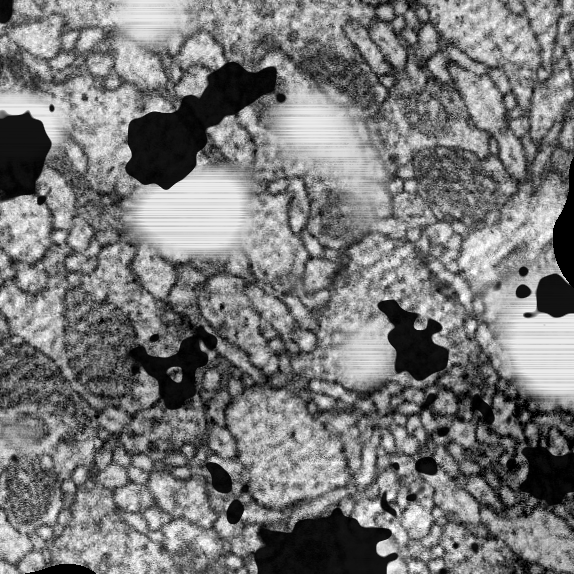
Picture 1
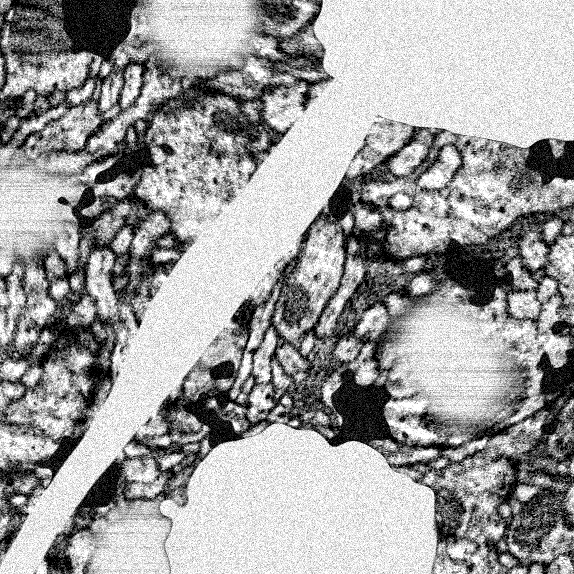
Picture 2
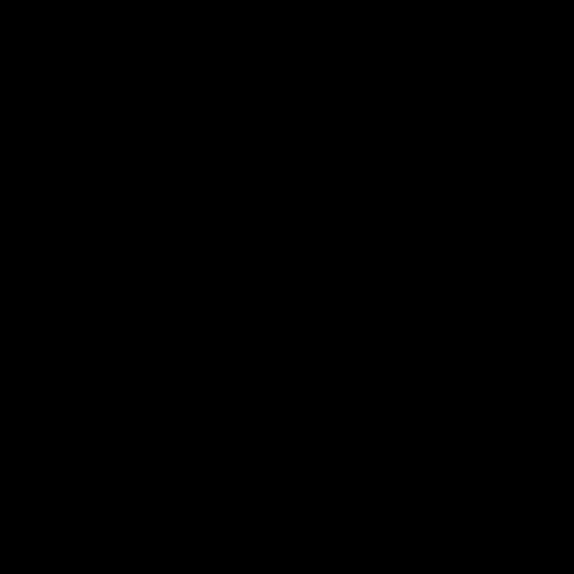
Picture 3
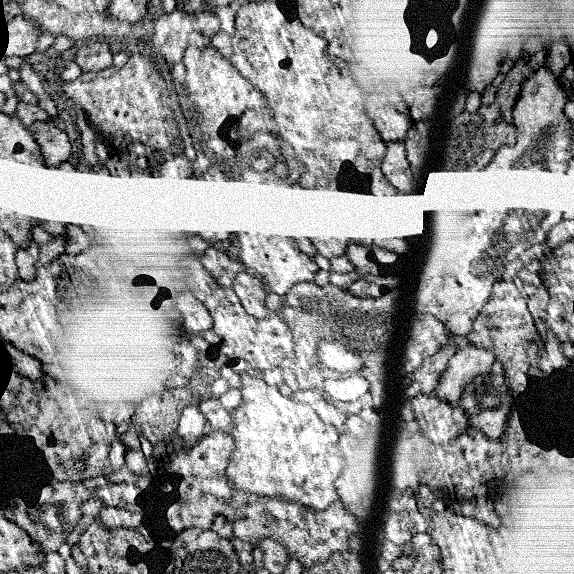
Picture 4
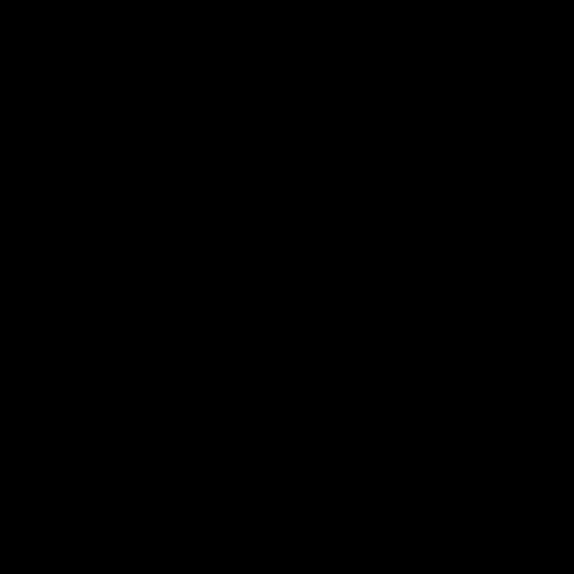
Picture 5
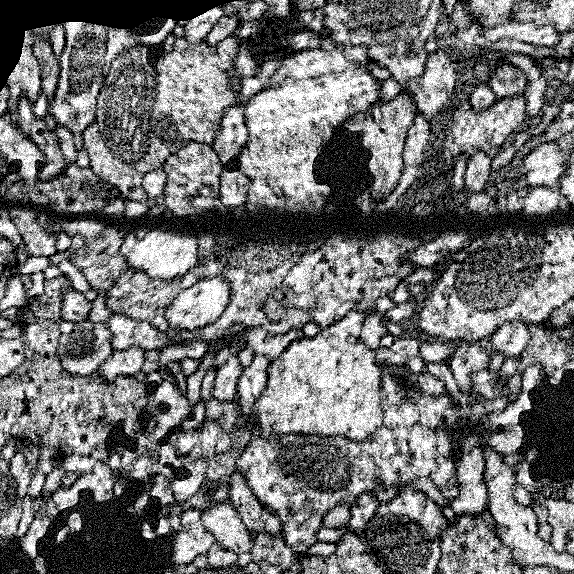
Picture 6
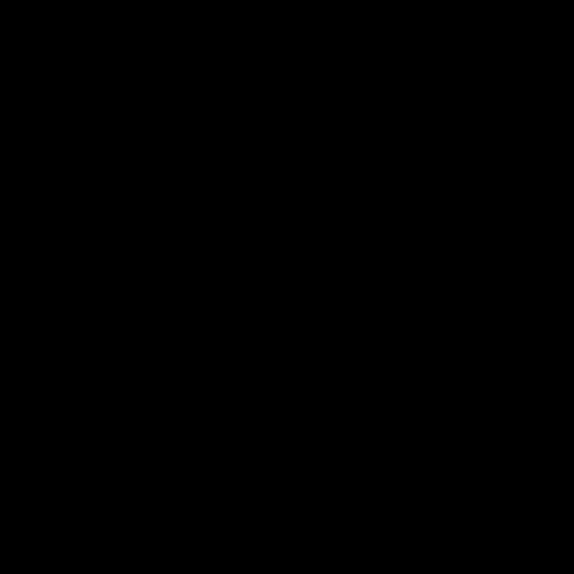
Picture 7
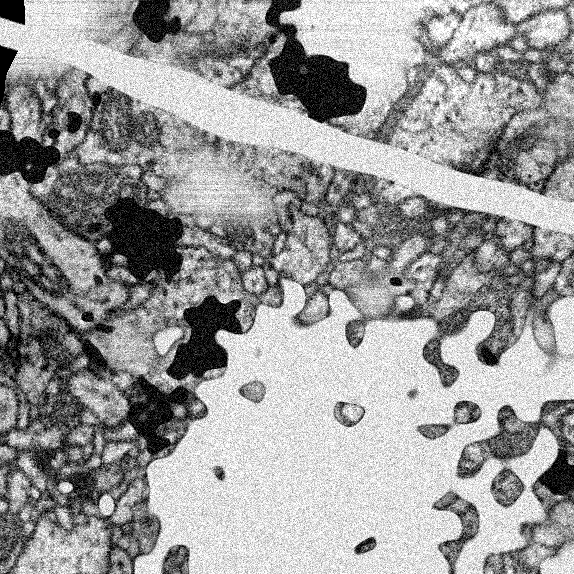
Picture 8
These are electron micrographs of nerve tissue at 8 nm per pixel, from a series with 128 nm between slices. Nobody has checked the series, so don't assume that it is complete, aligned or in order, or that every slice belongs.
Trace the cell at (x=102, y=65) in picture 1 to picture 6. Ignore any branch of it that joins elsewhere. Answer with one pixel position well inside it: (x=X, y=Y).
(x=507, y=80)

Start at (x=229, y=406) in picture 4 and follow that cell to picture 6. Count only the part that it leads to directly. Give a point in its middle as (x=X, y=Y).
(x=373, y=330)

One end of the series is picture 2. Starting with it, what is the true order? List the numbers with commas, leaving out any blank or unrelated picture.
2, 1, 8, 4, 6

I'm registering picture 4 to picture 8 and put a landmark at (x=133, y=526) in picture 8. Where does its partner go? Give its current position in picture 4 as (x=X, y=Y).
(x=414, y=520)

